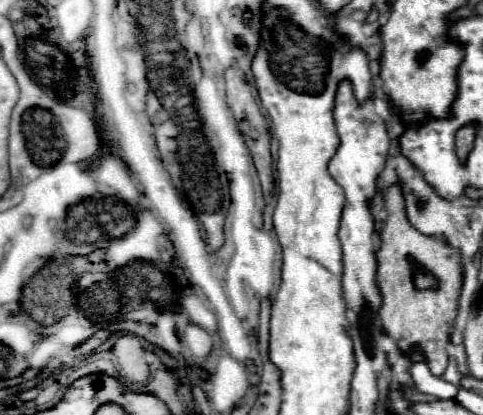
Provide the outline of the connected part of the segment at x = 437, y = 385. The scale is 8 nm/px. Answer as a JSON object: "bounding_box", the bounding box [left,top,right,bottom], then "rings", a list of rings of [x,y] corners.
{"bounding_box":[409,361,459,399],"rings":[[[425,361],[411,363],[409,373],[414,389],[420,393],[435,395],[435,397],[441,397],[441,399],[455,399],[455,395],[459,393],[459,387],[457,385],[445,383],[439,377],[431,375],[431,371],[429,371],[429,367],[427,367]]]}

